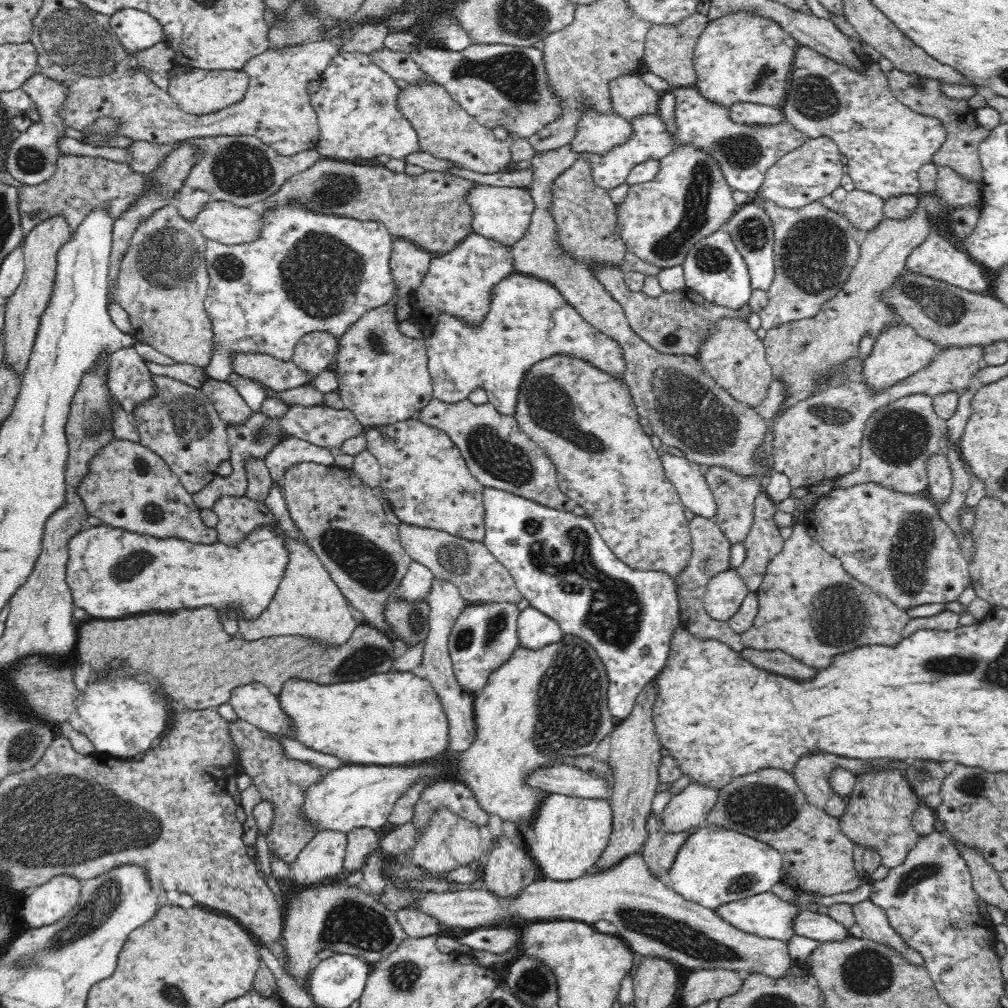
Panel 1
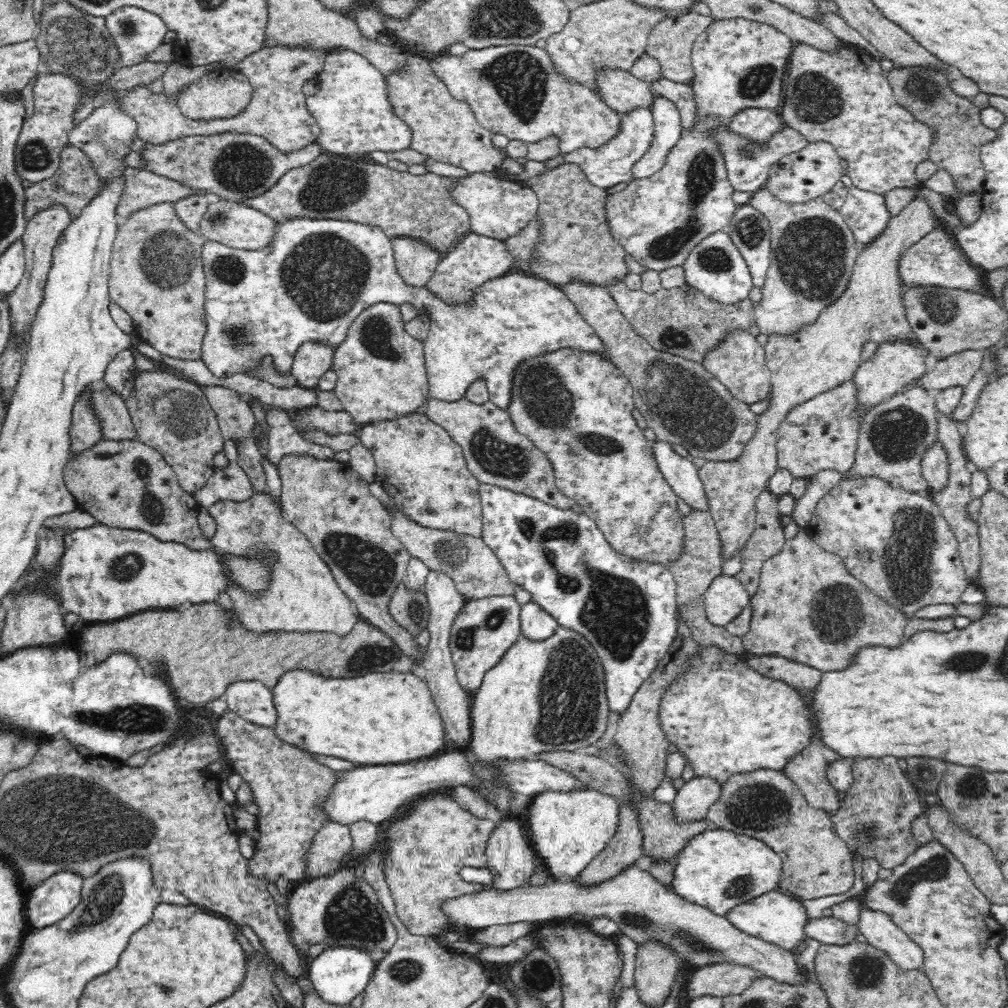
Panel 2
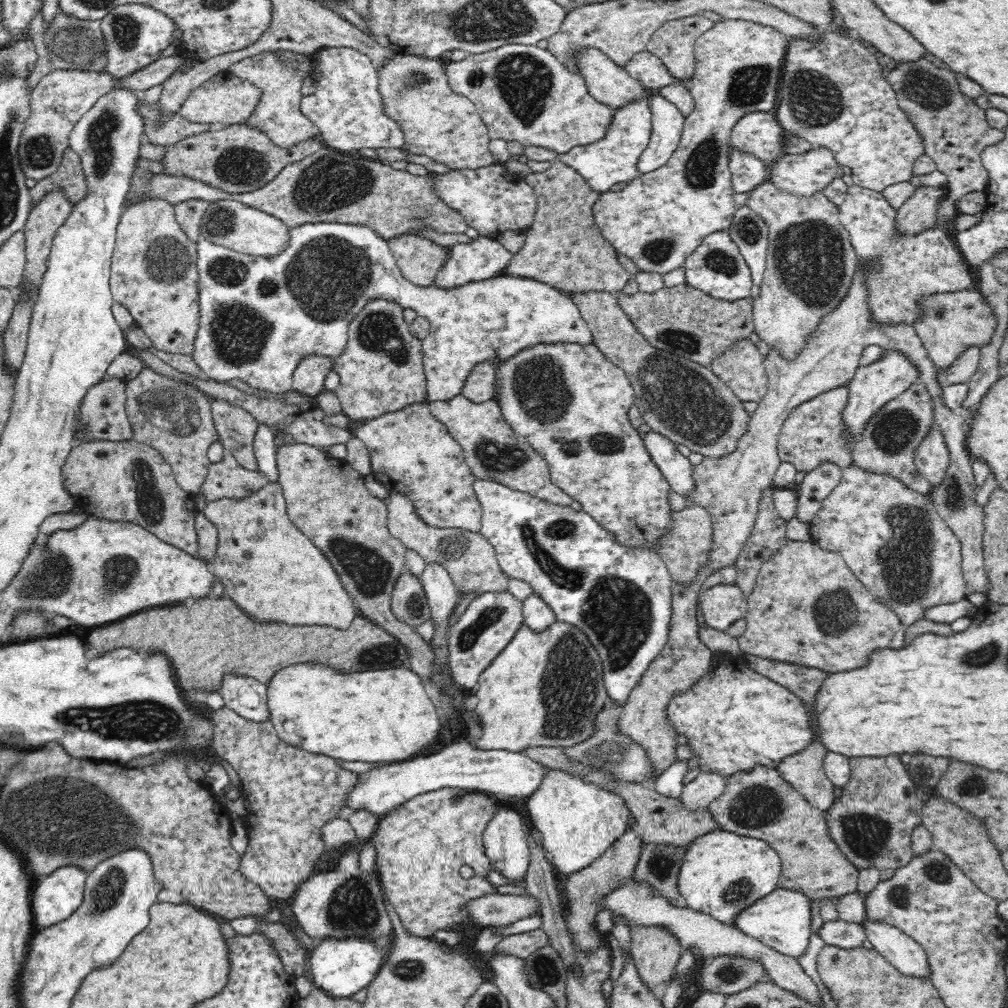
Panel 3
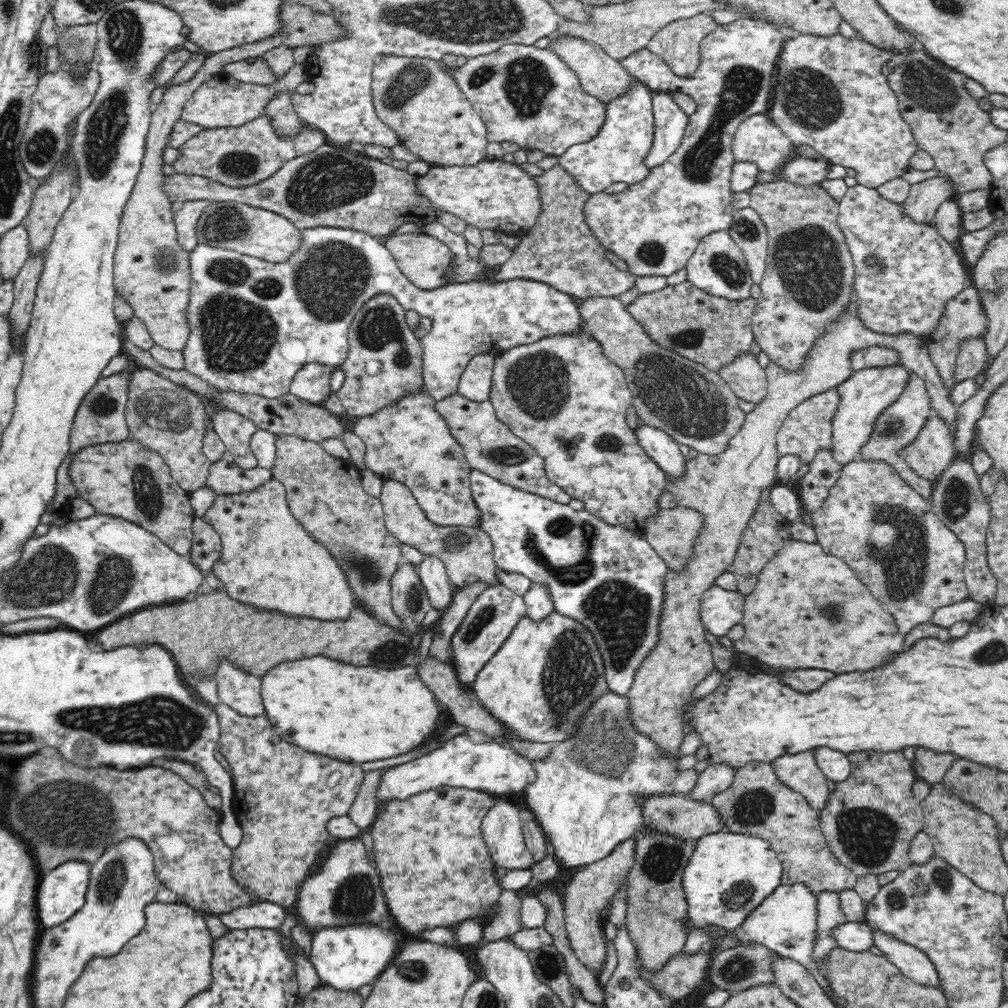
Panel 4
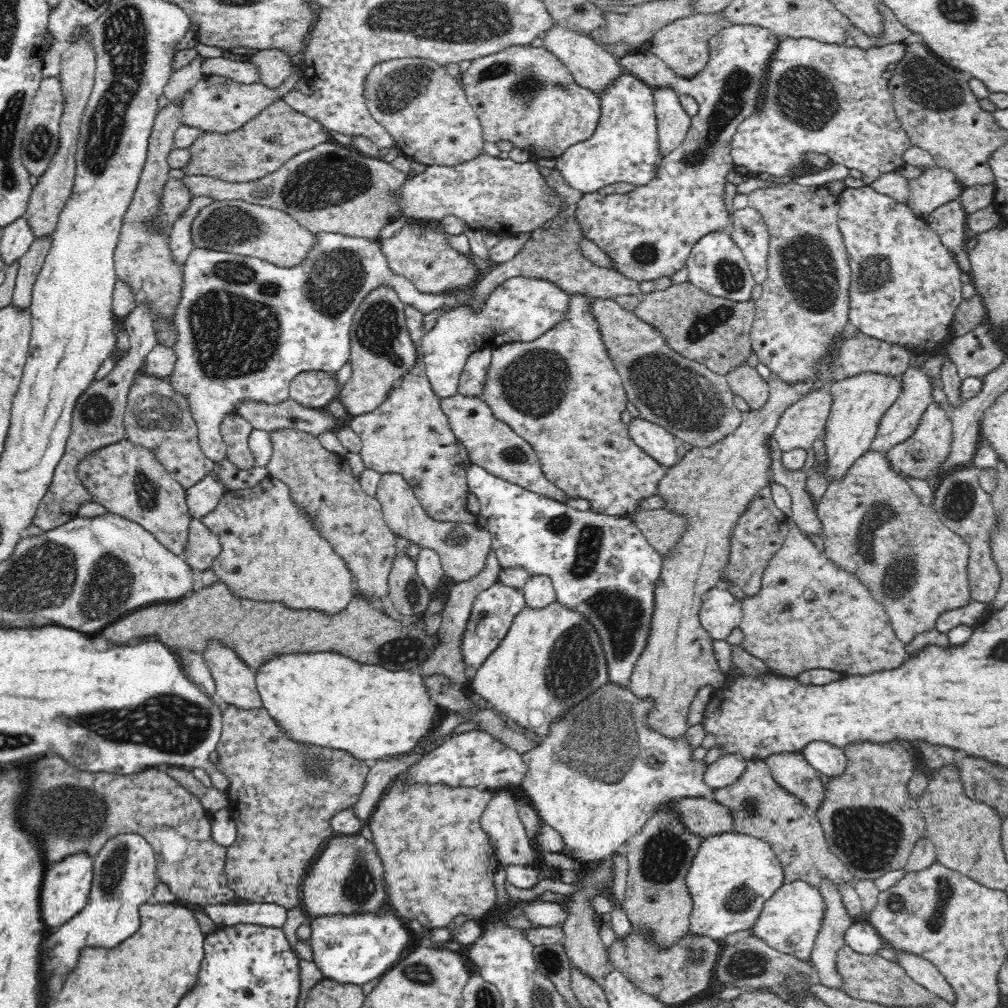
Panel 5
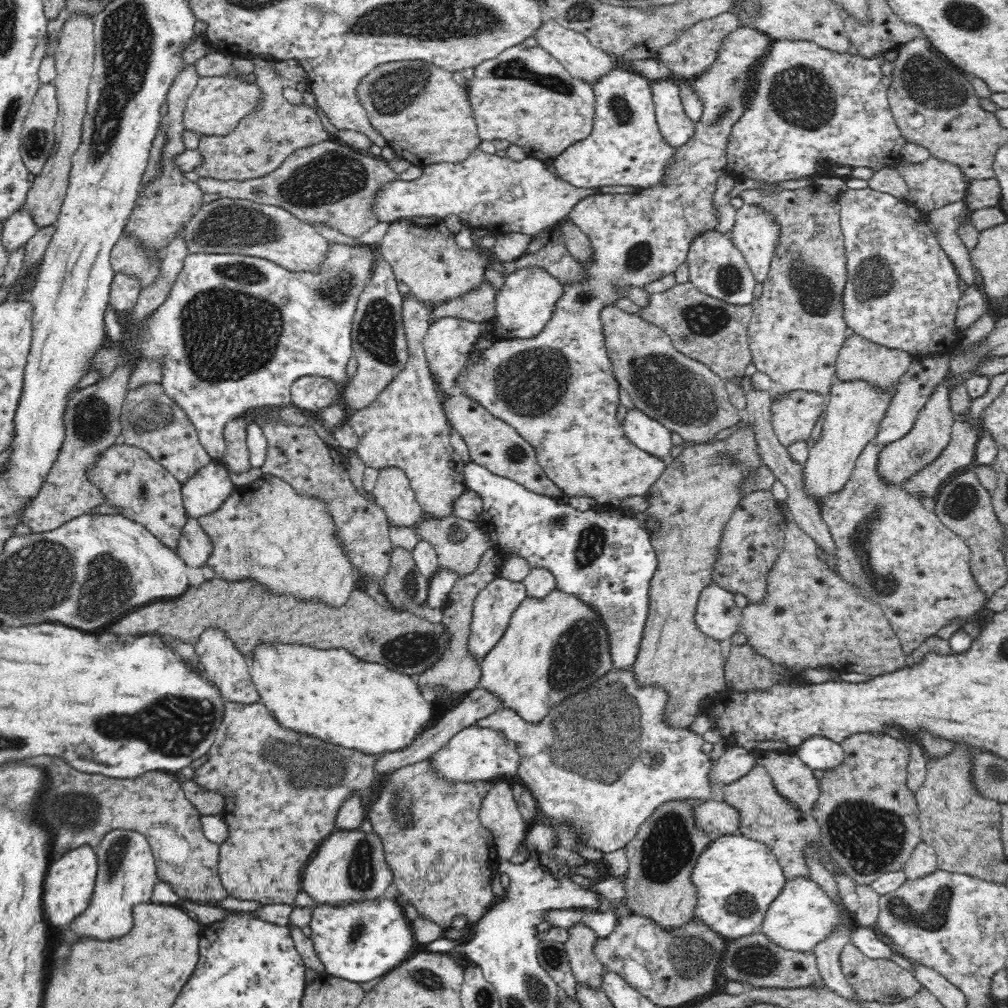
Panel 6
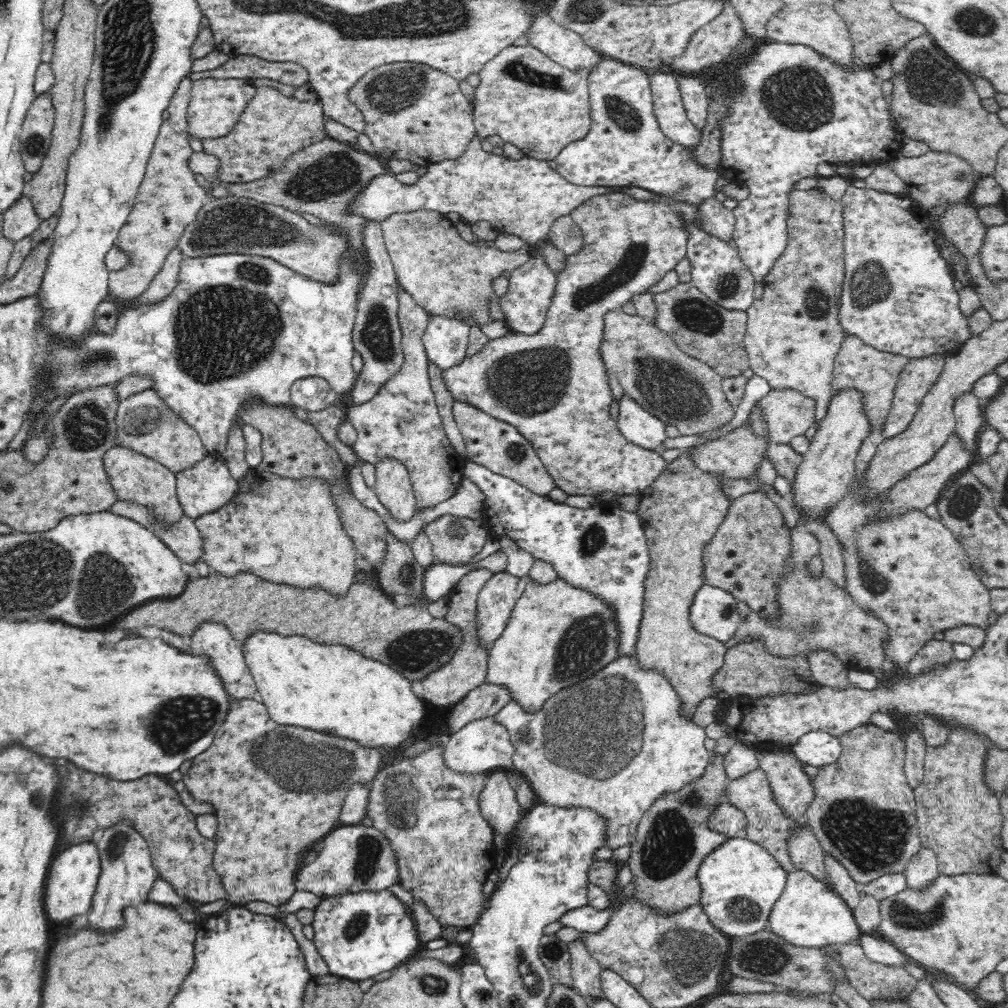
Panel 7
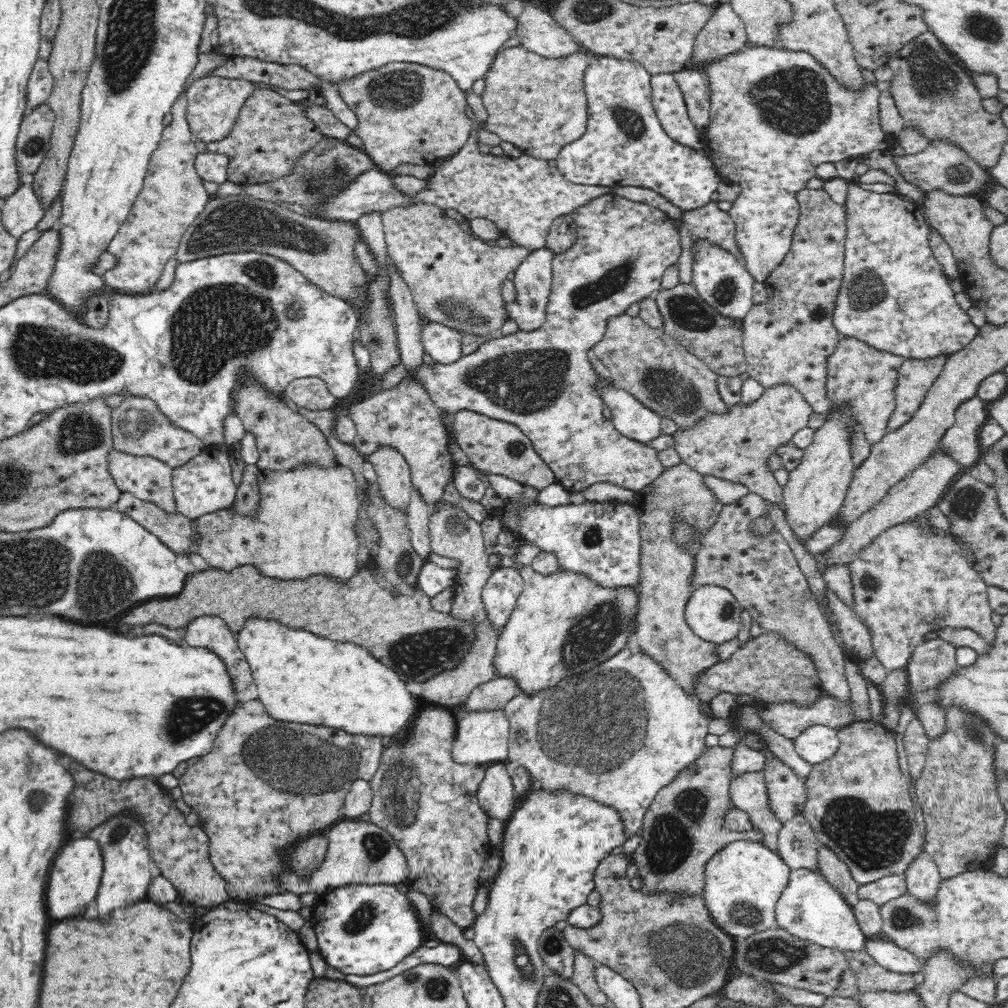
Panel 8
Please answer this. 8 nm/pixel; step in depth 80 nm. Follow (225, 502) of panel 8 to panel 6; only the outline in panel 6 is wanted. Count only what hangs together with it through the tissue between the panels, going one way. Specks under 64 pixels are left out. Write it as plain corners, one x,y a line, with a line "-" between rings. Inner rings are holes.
212,460
181,486
182,501
191,518
200,519
220,509
235,491
224,462

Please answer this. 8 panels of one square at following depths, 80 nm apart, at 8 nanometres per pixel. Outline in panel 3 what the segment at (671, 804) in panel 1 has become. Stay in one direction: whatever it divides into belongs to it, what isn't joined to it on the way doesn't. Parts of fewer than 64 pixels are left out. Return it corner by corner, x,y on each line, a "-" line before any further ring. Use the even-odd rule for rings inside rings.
701,772
694,780
683,785
678,799
682,801
682,807
688,811
706,809
724,792
725,786
726,778
720,773

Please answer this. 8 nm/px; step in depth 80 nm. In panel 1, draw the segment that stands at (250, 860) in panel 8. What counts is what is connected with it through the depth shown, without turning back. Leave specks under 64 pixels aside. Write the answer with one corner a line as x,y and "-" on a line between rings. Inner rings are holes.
238,719
235,723
229,723
229,729
238,750
240,766
244,768
245,774
252,776
253,785
260,791
263,800
275,806
272,832
268,833
267,840
269,849
289,865
296,860
298,852
314,838
316,829
312,829
310,823
298,815
298,810
304,804
306,788
318,782
322,774
311,764
286,758
275,737
245,720

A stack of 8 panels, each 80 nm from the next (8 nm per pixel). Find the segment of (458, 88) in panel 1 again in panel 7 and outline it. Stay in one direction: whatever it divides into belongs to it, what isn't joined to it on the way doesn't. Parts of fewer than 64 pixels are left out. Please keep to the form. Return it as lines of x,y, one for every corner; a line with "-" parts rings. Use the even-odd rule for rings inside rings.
513,45
484,64
479,76
480,84
474,90
471,104
476,136
481,140
488,136
500,136
506,143
516,145
525,156
550,161
555,160
566,146
588,134
591,126
591,102
588,87
589,72
586,69
568,69
532,46

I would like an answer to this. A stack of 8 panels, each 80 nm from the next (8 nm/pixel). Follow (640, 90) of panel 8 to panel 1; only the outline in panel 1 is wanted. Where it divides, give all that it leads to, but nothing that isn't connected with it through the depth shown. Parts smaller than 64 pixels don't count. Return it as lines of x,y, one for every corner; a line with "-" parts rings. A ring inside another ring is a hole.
640,115
631,123
633,133
626,141
626,144
620,144
612,148
606,156
598,154
581,154
582,158
591,163
591,176
596,186
600,186
607,191
616,188
625,183
630,171
639,164
646,163
648,160
662,162
666,156
674,154
676,148
680,148
681,143
677,140
676,135
667,128
667,124
658,115

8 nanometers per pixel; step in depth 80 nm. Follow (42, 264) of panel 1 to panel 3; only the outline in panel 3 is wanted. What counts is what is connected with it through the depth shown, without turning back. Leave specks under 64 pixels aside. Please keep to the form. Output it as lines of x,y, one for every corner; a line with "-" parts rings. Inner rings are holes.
52,191
44,198
40,199
40,202
31,208
29,217
27,218
23,233
26,249
26,264
22,276
21,284
15,289
16,304
20,301
25,301
25,298
32,299
34,302
37,297
38,290
40,290
40,284
44,273
47,269
48,257
51,253
51,246
56,234
56,231
67,221
69,214
72,212
72,206
70,201
66,199
66,195
62,191

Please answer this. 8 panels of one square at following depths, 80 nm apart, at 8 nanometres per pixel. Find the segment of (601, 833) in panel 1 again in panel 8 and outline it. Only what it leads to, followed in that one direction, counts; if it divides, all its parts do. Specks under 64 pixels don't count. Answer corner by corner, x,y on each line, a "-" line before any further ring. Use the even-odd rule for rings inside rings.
624,647
616,656
609,658
607,662
603,662
588,673
575,678
564,678
555,687
545,688
543,691
537,692
536,695
520,693
509,700
503,708
504,715
509,722
509,760
522,766
530,775
531,780
544,787
546,792
563,793
568,791
574,795
582,795
590,800
603,803
606,807
614,808
620,815
624,834
630,839
638,835
643,825
643,816
660,790
668,786
686,768
692,767
701,757
705,747
704,738
708,736
709,722
708,717
702,715
700,711
701,702
698,696
689,695
651,655
645,655
640,649
631,652
627,647

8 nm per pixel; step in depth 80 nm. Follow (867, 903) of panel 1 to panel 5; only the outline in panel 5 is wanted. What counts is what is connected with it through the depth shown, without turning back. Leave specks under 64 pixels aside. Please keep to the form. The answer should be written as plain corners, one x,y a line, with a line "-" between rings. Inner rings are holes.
885,939
882,940
882,946
896,953
900,967
903,968
907,976
916,985
926,988
930,993
938,995
938,997
948,1001
948,1003
952,1003
955,1000
955,991
936,969
935,964
921,956
917,956
917,954
893,948

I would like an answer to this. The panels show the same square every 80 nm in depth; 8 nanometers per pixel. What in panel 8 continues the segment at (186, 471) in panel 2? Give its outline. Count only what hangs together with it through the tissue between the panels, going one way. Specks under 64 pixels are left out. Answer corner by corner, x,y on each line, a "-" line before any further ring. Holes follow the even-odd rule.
147,399
123,400
111,412
113,448
124,454
148,455
160,459
173,469
192,460
203,449
203,442
187,430
173,424

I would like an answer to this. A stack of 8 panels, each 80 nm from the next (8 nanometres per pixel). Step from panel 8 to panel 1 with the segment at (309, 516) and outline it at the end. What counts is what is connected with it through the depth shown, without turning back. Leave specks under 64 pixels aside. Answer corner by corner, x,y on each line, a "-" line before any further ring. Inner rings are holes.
223,495
211,510
219,519
217,540
228,546
238,544
246,534
261,525
274,525
279,534
284,535
263,501
254,501
246,496
-
286,537
285,545
290,551
290,562
272,602
258,620
238,622
238,636
248,642
273,636
306,637
322,649
344,644
357,628
356,620
346,603
347,598
307,543
298,543

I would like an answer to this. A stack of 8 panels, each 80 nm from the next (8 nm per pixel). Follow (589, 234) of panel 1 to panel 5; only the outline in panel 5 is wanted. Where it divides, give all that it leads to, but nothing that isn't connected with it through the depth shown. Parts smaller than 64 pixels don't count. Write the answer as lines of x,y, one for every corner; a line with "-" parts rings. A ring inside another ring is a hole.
557,167
551,169
550,174
544,177
544,181
550,187
553,198
559,200
556,214
547,222
542,222
536,230
528,233
524,246
520,248
520,252
512,260
494,265
489,273
480,275
474,284
476,296
471,300
471,306
480,306
484,302
484,298
488,297
490,292
506,279
522,275
552,281
569,296
580,294
581,296
612,299
616,296
637,295
641,301
643,293
640,291
638,281
625,278
623,274
612,267
598,266
583,253
581,240
586,239
586,236
577,216
575,216
575,210
577,202
584,196
584,193
567,184

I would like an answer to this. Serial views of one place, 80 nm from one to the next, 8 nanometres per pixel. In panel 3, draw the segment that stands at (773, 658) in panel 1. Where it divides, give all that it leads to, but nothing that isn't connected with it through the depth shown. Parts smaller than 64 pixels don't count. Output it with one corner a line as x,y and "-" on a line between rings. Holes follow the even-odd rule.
748,653
743,654
742,657
752,670
785,686
794,692
806,706
812,706
812,698
816,698
818,688
828,676
826,671
819,668
760,658

